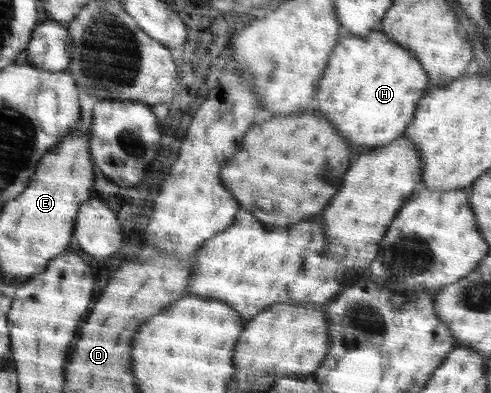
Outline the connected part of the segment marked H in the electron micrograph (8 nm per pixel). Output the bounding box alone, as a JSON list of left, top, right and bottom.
[308,30,429,152]

